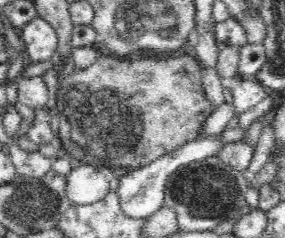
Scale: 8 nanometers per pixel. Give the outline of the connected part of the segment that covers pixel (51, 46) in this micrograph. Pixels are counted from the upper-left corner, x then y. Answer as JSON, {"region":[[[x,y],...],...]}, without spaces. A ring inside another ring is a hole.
{"region":[[[42,17],[30,20],[24,28],[19,31],[22,42],[25,43],[23,53],[30,62],[46,62],[56,56],[58,48],[58,35],[51,24]]]}

